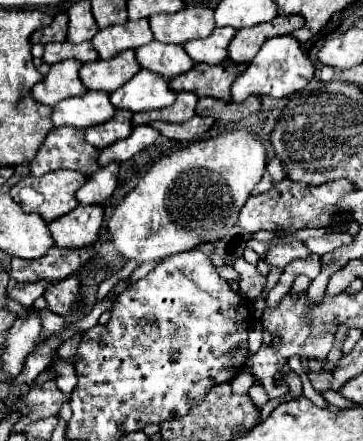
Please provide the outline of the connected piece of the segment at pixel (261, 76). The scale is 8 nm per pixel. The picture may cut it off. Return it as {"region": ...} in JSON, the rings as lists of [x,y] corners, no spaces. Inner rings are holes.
{"region":[[[275,36],[261,46],[257,56],[249,62],[247,70],[235,78],[231,86],[231,100],[243,102],[249,96],[265,96],[265,94],[283,98],[305,88],[307,82],[313,78],[313,74],[315,74],[315,68],[307,58],[307,54],[303,52],[303,48],[299,46],[299,42],[291,36]]]}

